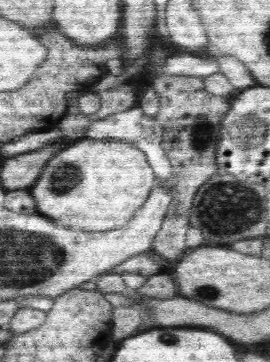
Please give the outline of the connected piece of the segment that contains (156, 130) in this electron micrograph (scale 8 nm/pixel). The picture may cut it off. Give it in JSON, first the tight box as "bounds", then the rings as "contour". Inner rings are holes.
{"bounds":[85,107,177,188],"contour":[[[132,107],[124,112],[113,114],[104,120],[97,120],[85,130],[87,131],[87,139],[127,140],[127,142],[137,144],[137,148],[145,152],[147,162],[149,162],[151,168],[155,170],[155,176],[159,178],[159,182],[161,182],[161,184],[167,184],[167,186],[171,186],[171,188],[175,186],[175,180],[177,179],[174,177],[171,162],[167,160],[165,150],[163,150],[163,128],[153,116],[145,114],[140,107]]]}

